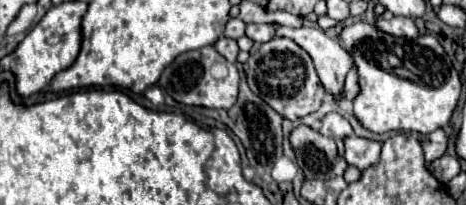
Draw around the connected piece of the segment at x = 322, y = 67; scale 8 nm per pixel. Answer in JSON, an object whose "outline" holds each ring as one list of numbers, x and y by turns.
{"outline":[[279,26,275,30,275,36,285,36,285,38,295,40,313,58,317,76,325,92,335,102,341,102,345,74,347,70,351,70,353,58,339,44,339,40,329,38,321,28,315,28,315,26,301,26,301,28]]}

